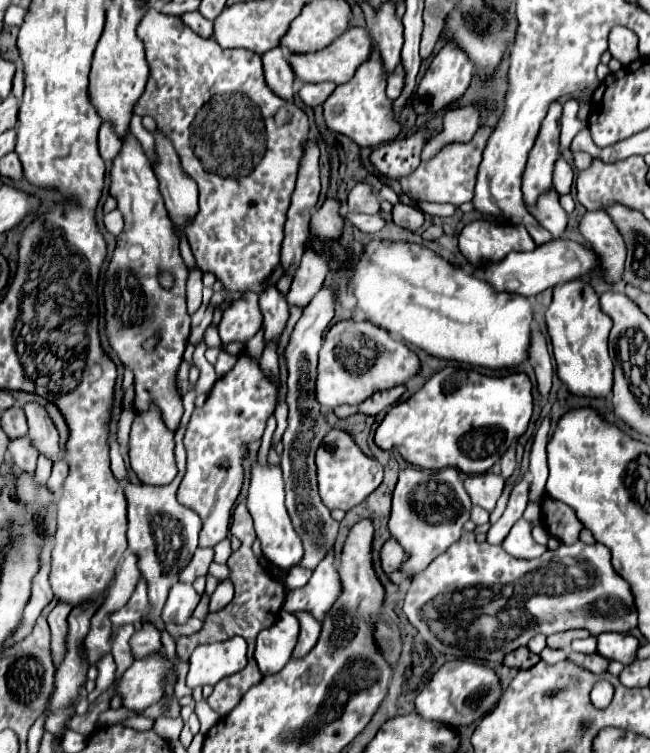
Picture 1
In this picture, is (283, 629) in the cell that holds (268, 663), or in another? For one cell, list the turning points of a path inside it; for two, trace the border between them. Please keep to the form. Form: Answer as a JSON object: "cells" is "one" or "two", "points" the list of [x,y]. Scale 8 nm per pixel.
{"cells":"one","points":[[282,642]]}

